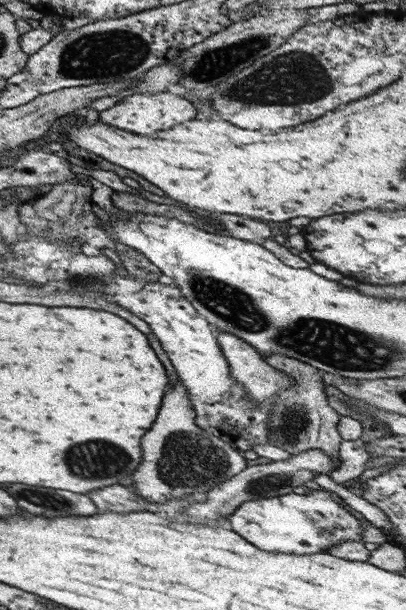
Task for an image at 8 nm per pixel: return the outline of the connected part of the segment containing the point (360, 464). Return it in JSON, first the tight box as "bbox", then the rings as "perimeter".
{"bbox":[329,439,369,484],"perimeter":[[[358,439],[341,440],[337,455],[341,461],[340,468],[329,473],[334,483],[344,484],[366,474],[364,463],[369,459],[366,443]]]}

